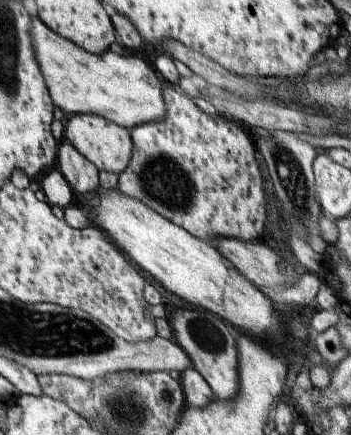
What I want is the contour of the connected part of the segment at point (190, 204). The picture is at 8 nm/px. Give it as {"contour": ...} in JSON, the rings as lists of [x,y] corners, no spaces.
{"contour":[[[163,81],[162,92],[164,105],[166,106],[164,116],[152,122],[134,125],[129,129],[134,150],[127,167],[119,174],[117,189],[121,190],[125,195],[142,201],[147,207],[155,210],[165,219],[176,223],[179,227],[186,229],[191,235],[205,240],[208,243],[216,240],[219,236],[237,238],[244,242],[250,242],[252,239],[259,239],[265,225],[267,200],[265,199],[264,179],[261,176],[259,166],[255,160],[256,149],[250,134],[245,133],[237,122],[227,119],[221,121],[219,115],[211,117],[210,115],[204,114],[203,111],[195,105],[192,98],[181,90],[177,84],[169,84],[167,81]]]}

